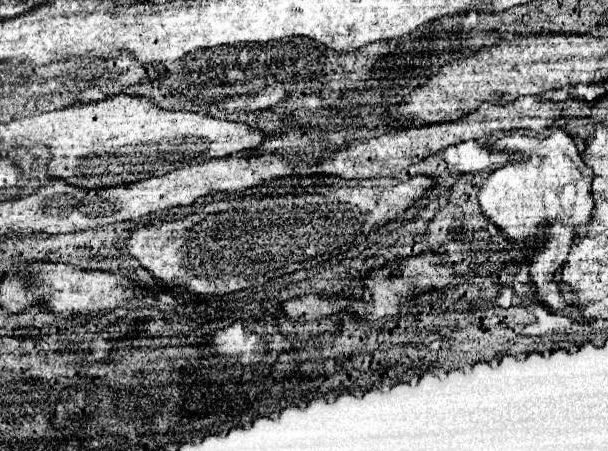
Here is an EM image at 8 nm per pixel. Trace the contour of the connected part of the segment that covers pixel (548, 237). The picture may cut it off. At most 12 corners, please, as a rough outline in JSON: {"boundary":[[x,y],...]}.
{"boundary":[[562,129],[510,133],[522,155],[478,195],[528,251],[538,301],[568,303],[556,273],[592,217],[592,171]]}

